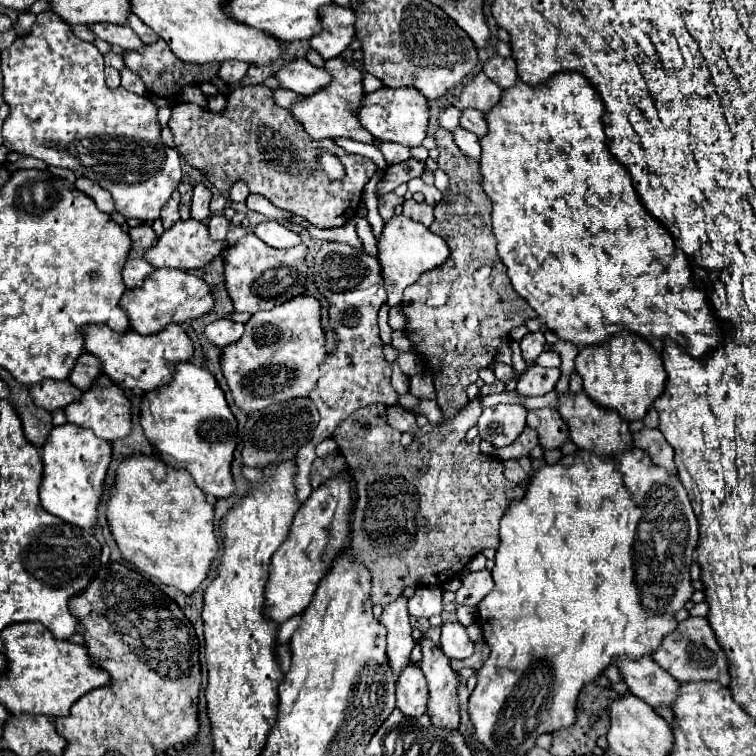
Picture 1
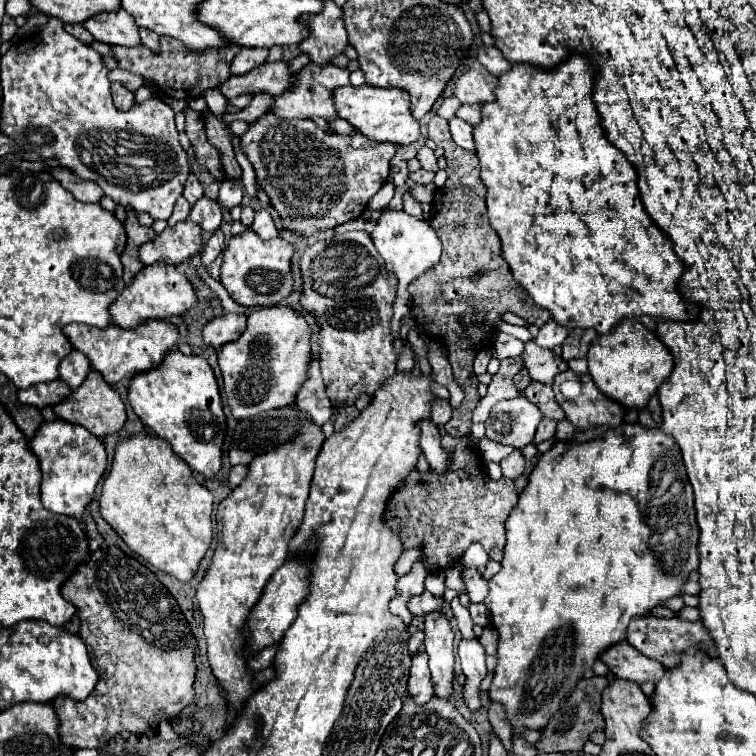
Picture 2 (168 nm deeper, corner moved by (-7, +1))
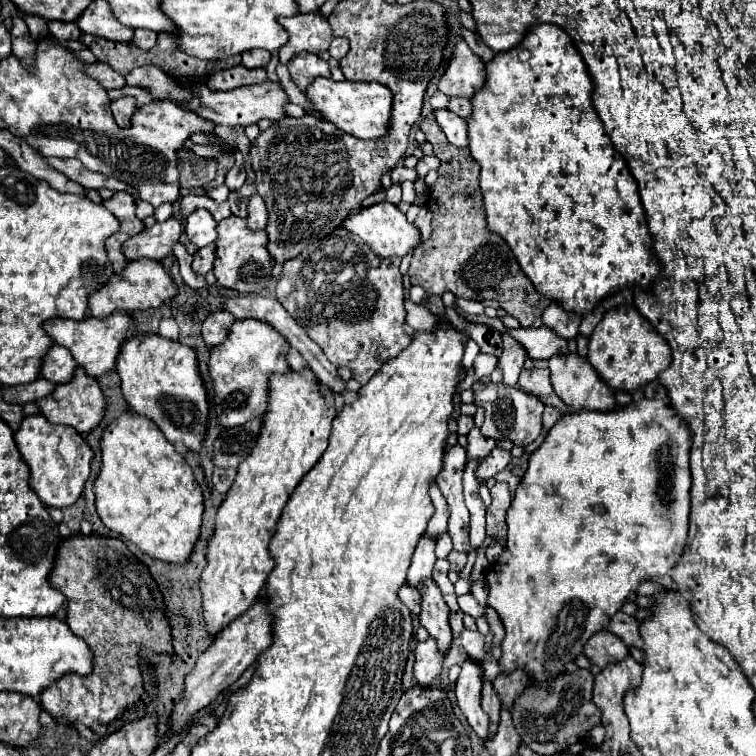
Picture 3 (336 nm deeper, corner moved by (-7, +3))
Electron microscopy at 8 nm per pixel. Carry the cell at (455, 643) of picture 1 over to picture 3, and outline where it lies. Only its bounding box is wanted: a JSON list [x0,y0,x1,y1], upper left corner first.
[455,658,489,740]

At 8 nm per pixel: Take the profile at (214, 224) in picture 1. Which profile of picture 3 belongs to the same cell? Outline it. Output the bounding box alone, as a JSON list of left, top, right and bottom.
[191,244,215,274]

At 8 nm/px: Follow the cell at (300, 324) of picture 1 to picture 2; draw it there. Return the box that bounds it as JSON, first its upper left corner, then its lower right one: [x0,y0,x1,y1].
[217,308,311,420]

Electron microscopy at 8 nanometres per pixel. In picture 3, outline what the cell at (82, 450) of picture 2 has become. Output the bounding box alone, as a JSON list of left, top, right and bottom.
[15,414,95,508]

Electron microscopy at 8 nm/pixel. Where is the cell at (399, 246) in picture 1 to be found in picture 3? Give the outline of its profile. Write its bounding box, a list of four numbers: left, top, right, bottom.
[343,202,421,258]

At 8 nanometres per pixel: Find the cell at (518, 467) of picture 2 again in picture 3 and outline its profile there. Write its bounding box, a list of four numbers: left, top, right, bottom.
[477,448,511,480]

